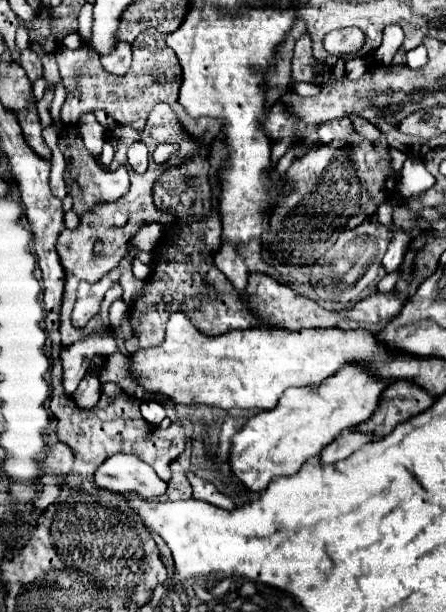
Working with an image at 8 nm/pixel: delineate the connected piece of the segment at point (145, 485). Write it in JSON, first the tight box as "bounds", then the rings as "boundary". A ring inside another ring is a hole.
{"bounds":[95,454,167,500],"boundary":[[[115,454],[103,462],[95,472],[95,482],[99,488],[137,494],[143,500],[157,500],[167,490],[167,482],[147,462],[127,454]]]}

